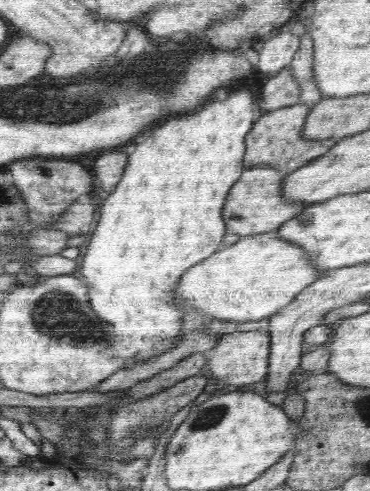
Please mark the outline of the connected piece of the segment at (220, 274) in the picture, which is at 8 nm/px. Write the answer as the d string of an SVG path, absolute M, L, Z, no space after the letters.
M275 230L268 233L258 233L252 236L241 236L240 240L230 247L222 247L214 252L206 261L200 261L200 265L194 265L190 271L186 271L180 279L180 283L174 289L174 299L180 307L188 307L204 313L206 319L218 321L260 321L273 316L277 310L288 305L305 287L320 277L317 269L311 265L302 248L290 242L286 242L275 235Z

